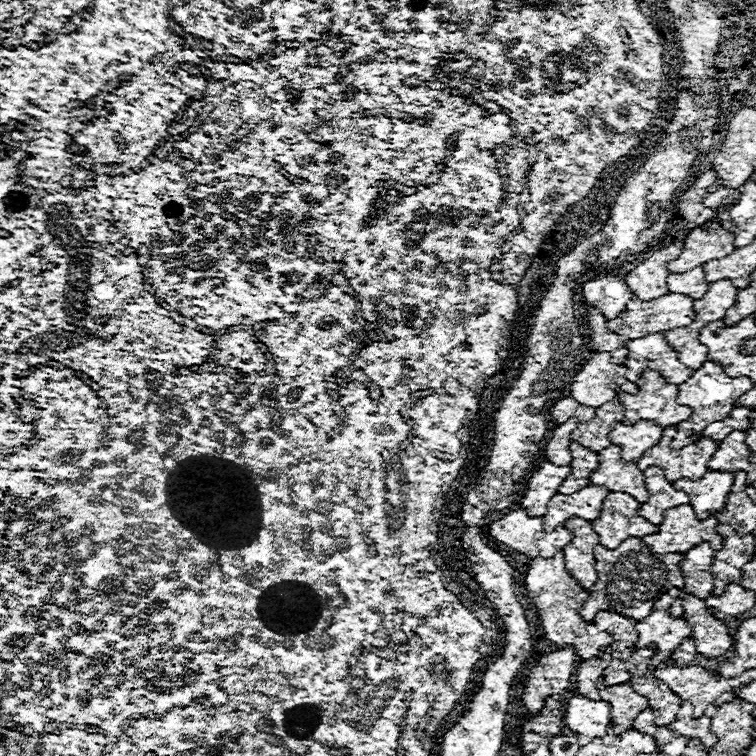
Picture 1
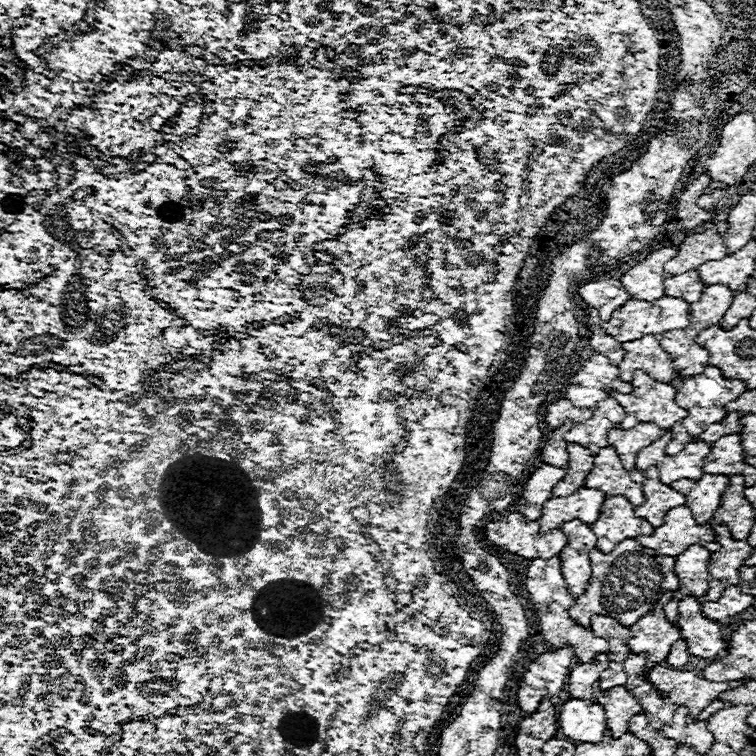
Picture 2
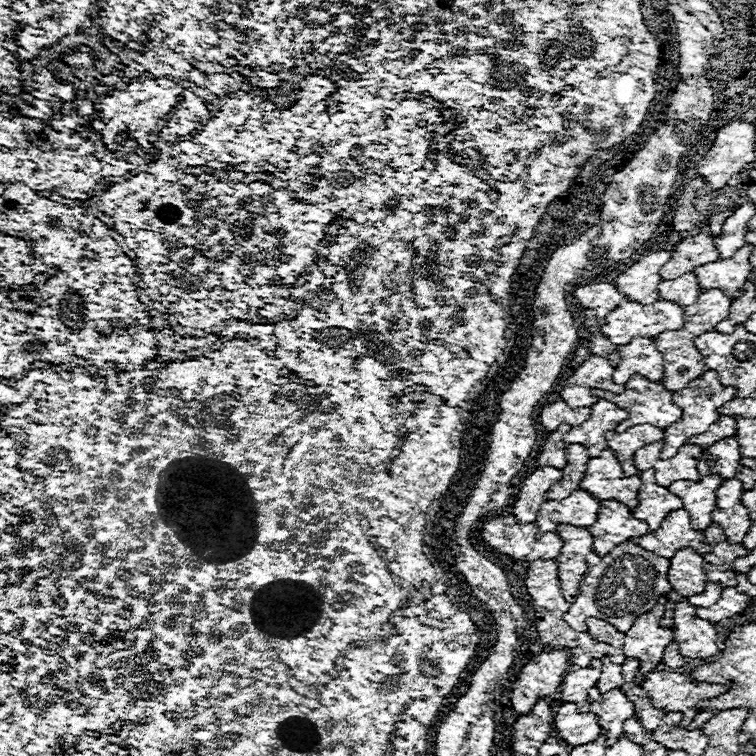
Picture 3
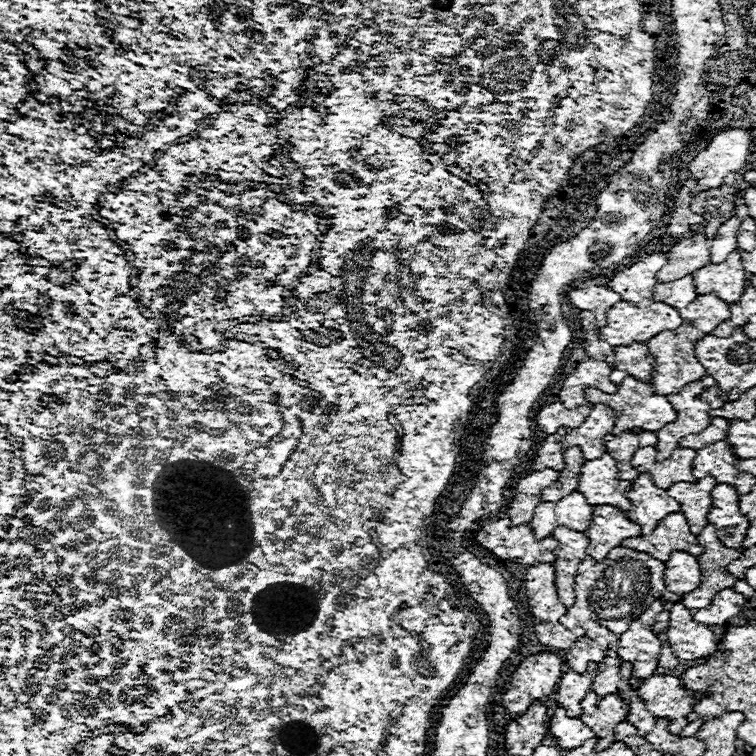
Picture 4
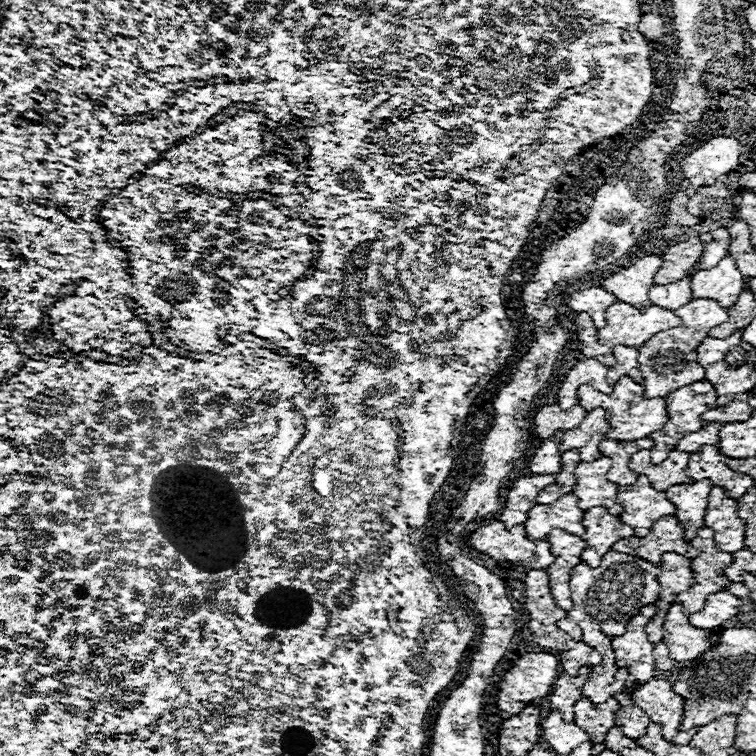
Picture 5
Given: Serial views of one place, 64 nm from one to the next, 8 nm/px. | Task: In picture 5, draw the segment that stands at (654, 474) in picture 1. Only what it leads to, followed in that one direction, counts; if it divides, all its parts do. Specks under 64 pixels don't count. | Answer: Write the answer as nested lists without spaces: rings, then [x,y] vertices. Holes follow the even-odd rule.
[[[640,476],[632,486],[620,486],[616,502],[624,508],[618,516],[620,522],[634,528],[634,536],[642,538],[648,534],[650,526],[662,518],[676,514],[676,506],[666,500],[664,492],[656,492],[646,476]]]

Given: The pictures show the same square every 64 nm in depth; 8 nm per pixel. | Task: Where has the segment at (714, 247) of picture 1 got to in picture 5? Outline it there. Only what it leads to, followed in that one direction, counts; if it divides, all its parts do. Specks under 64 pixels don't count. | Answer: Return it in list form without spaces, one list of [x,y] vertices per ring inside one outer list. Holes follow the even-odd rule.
[[[690,238],[686,242],[670,246],[662,256],[662,266],[654,276],[654,284],[664,286],[684,278],[686,270],[690,270],[698,262],[702,250],[704,250],[704,242],[700,242],[698,238]]]

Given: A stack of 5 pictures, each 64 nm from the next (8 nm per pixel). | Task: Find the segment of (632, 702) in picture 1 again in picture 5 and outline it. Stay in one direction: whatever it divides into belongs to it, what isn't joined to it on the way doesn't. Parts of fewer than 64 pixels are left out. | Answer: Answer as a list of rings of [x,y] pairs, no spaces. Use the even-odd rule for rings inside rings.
[[[582,698],[574,706],[574,724],[590,734],[592,754],[600,754],[604,750],[604,734],[614,726],[614,710],[618,710],[618,702],[608,698],[602,704],[590,704],[588,698]]]

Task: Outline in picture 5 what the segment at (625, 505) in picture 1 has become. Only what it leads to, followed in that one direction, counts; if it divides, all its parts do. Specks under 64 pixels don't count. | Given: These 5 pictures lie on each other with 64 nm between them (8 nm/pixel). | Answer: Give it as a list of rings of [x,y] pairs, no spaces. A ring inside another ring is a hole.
[[[604,508],[588,510],[582,518],[582,524],[586,528],[586,534],[582,536],[586,542],[582,562],[586,562],[590,568],[600,566],[602,556],[612,548],[614,542],[622,538],[632,536],[632,526],[622,524],[616,516],[610,516]]]

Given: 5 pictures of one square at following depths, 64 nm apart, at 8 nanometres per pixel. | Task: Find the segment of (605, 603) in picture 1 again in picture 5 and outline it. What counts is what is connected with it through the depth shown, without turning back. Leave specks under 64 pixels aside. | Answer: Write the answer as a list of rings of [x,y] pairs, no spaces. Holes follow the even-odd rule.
[[[620,552],[604,554],[598,568],[590,568],[586,564],[578,564],[572,568],[570,590],[572,590],[572,610],[568,612],[568,620],[572,624],[580,624],[582,620],[592,620],[600,626],[606,636],[620,636],[626,630],[630,618],[638,614],[642,606],[654,604],[660,596],[660,586],[656,584],[656,572],[660,568],[642,558],[634,558]]]

